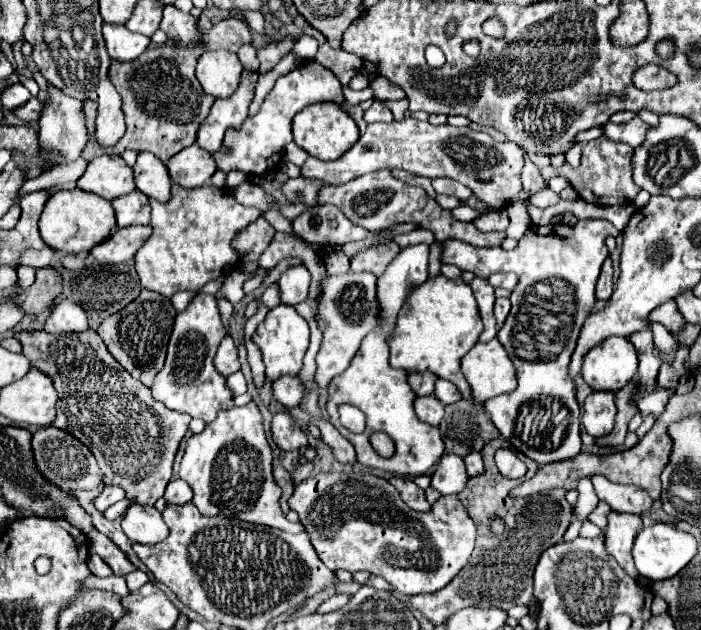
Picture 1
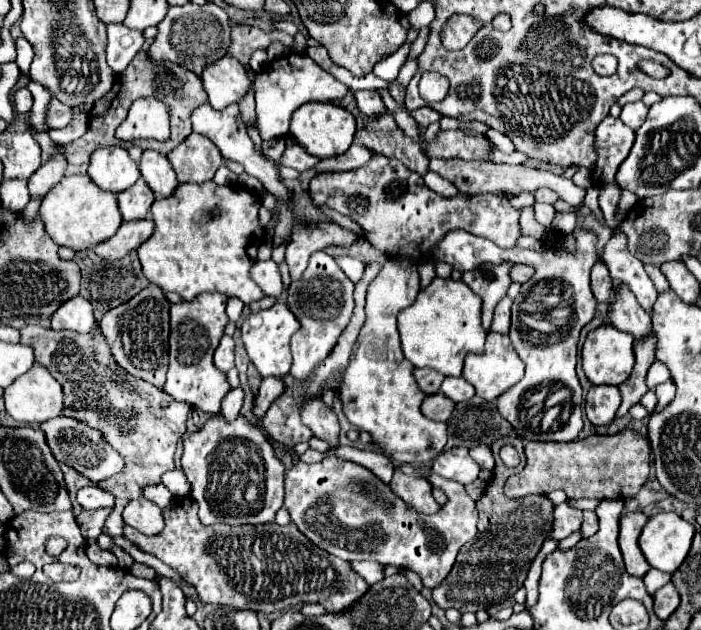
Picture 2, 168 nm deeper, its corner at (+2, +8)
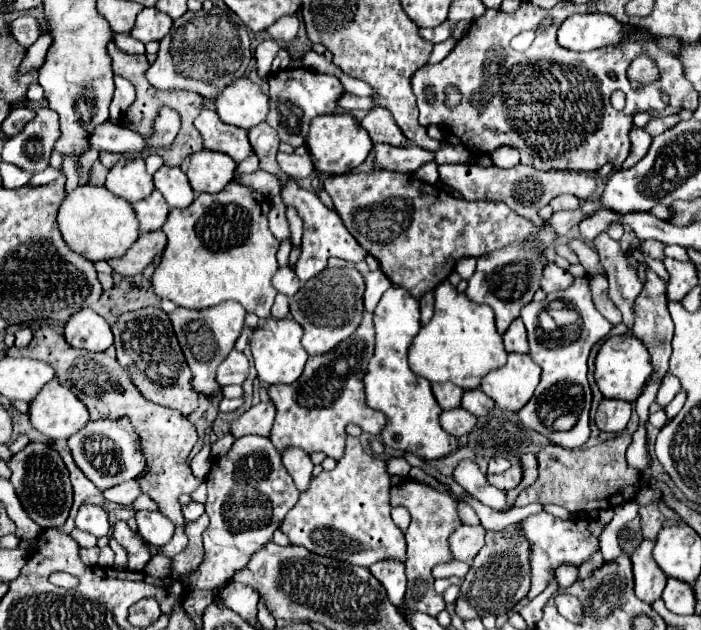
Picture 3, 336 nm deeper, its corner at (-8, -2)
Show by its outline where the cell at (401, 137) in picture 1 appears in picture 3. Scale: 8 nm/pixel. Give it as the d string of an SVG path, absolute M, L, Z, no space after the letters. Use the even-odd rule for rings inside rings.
M278 152L278 154L276 154L276 160L278 160L278 166L280 166L288 176L292 176L294 180L304 180L304 178L308 178L308 174L314 170L312 160L310 160L308 154L298 156L298 154Z

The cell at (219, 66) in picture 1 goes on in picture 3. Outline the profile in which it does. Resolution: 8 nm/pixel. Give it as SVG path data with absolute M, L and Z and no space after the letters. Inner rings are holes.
M240 78L218 94L216 112L224 124L250 130L266 120L268 96L252 80Z

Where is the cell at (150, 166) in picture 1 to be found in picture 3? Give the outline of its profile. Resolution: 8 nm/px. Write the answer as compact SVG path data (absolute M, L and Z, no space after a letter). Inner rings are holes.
M162 166L154 174L154 184L156 184L156 190L162 192L170 208L186 208L196 198L188 182L188 176L180 168Z

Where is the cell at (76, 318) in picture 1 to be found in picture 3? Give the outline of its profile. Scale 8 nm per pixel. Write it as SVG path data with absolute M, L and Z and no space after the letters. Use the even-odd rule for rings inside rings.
M90 308L76 312L76 316L66 322L64 336L70 346L90 352L106 352L114 344L108 322Z

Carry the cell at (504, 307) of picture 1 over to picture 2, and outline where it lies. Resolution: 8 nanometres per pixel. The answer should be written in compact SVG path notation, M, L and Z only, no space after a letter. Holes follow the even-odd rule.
M502 298L502 302L498 302L496 310L494 310L494 320L492 320L492 328L494 332L500 334L508 334L508 326L510 326L510 306L512 306L512 298Z

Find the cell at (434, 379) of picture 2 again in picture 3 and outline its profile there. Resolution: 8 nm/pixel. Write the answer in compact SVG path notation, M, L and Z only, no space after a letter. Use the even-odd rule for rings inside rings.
M452 382L432 384L432 392L434 392L434 398L438 400L438 404L442 406L442 410L458 408L460 402L462 402L462 394L464 394L464 390L458 388L458 386L452 384Z

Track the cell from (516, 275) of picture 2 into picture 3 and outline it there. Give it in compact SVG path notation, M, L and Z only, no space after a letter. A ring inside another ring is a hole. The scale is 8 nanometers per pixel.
M548 264L544 270L540 286L544 292L558 292L558 290L568 288L572 284L572 280L574 280L574 276L568 270L558 268L556 264Z

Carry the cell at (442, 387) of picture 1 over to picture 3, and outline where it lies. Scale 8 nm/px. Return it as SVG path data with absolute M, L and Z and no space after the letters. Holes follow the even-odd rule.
M480 388L478 390L466 390L462 396L462 406L472 412L474 416L486 416L494 408L494 400L488 398Z

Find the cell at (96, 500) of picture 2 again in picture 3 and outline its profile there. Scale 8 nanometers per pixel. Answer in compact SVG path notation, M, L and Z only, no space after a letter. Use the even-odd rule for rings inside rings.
M82 504L76 516L76 528L94 534L96 538L108 536L110 534L110 522L108 514L104 512L102 506L92 506L92 504Z

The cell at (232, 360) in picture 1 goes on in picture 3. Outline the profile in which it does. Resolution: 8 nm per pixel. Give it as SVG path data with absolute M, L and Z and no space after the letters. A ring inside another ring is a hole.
M232 350L228 358L218 366L216 382L220 386L228 386L228 384L242 384L246 378L248 378L248 358L242 352Z

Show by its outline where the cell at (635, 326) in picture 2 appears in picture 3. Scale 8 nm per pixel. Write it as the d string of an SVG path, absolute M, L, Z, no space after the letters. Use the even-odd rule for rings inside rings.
M596 238L594 248L600 256L600 262L604 264L608 272L610 282L610 300L618 306L618 310L624 316L624 324L634 324L634 300L642 290L642 282L638 278L638 270L628 262L626 254L620 250L620 244L612 238Z

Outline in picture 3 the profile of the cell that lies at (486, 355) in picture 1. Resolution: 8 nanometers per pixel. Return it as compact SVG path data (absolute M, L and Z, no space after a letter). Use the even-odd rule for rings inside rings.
M510 354L506 366L492 370L482 380L482 390L502 410L518 412L540 382L540 366L528 354Z

